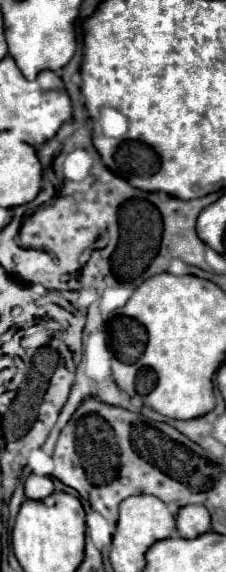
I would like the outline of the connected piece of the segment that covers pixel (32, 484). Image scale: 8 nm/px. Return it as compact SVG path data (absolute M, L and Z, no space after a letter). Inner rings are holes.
M32 473L32 475L28 475L24 489L26 489L28 499L40 501L40 499L46 499L54 491L54 483L50 477L40 477L40 475Z

